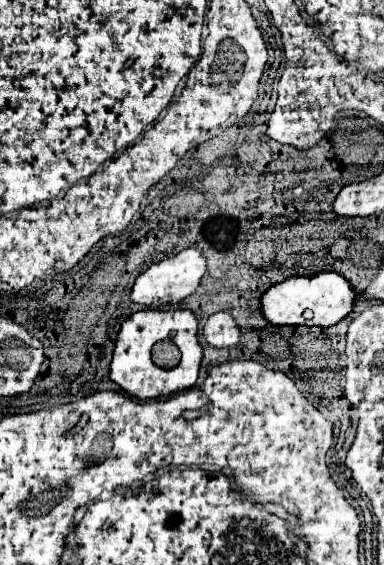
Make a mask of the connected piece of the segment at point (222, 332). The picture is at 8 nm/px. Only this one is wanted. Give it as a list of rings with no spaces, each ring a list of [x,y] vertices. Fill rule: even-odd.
[[[217,312],[207,318],[203,336],[213,348],[231,348],[239,344],[241,332],[229,312]]]

